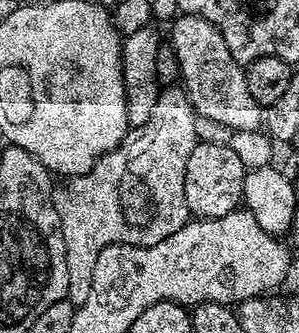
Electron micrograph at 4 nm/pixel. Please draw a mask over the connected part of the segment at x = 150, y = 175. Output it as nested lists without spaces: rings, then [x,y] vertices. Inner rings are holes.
[[[181,85],[161,87],[156,108],[143,126],[126,131],[124,140],[87,172],[54,188],[54,207],[68,260],[68,300],[80,307],[88,300],[92,268],[105,246],[160,244],[188,221],[184,176],[188,156],[199,144],[195,114]]]

